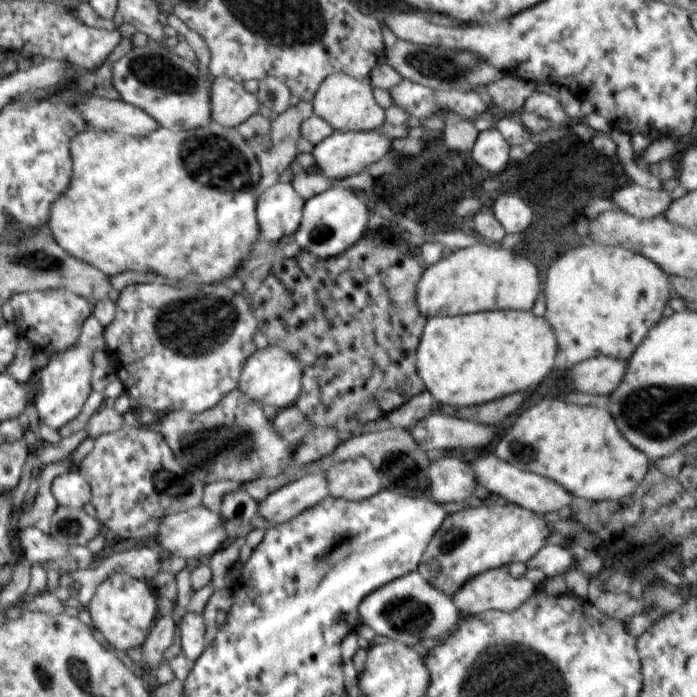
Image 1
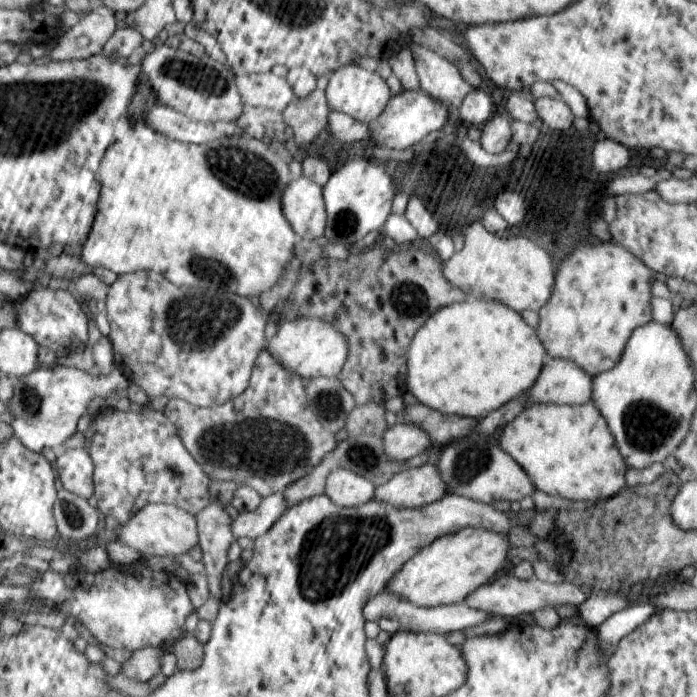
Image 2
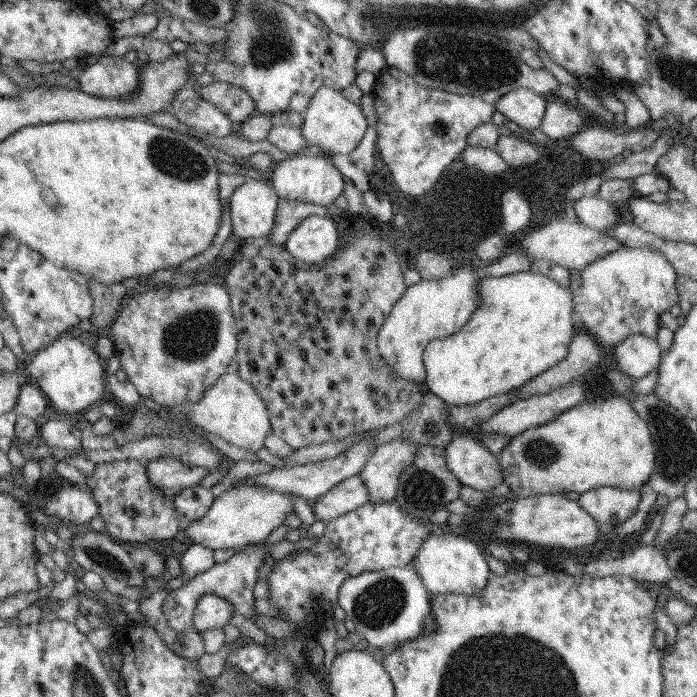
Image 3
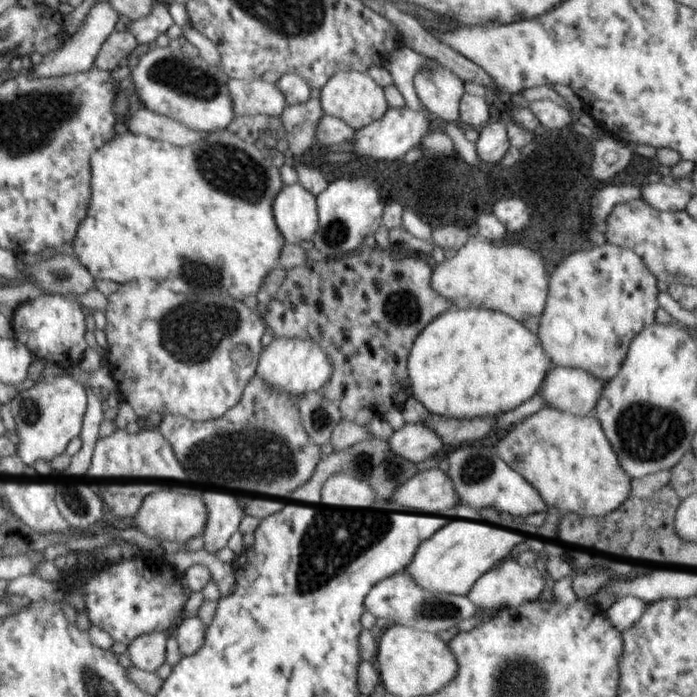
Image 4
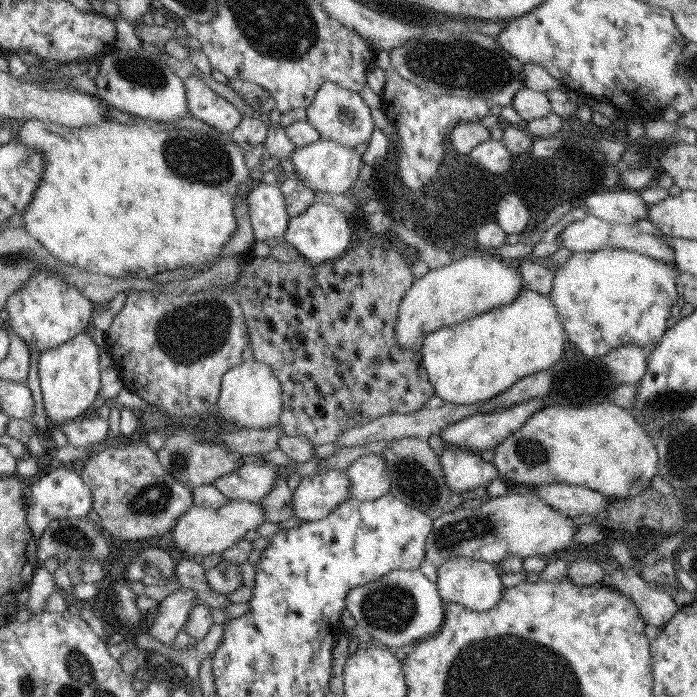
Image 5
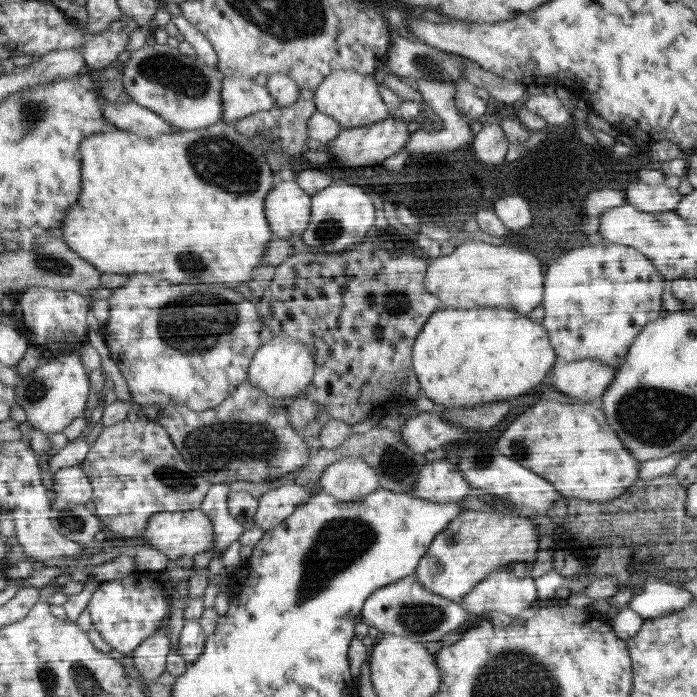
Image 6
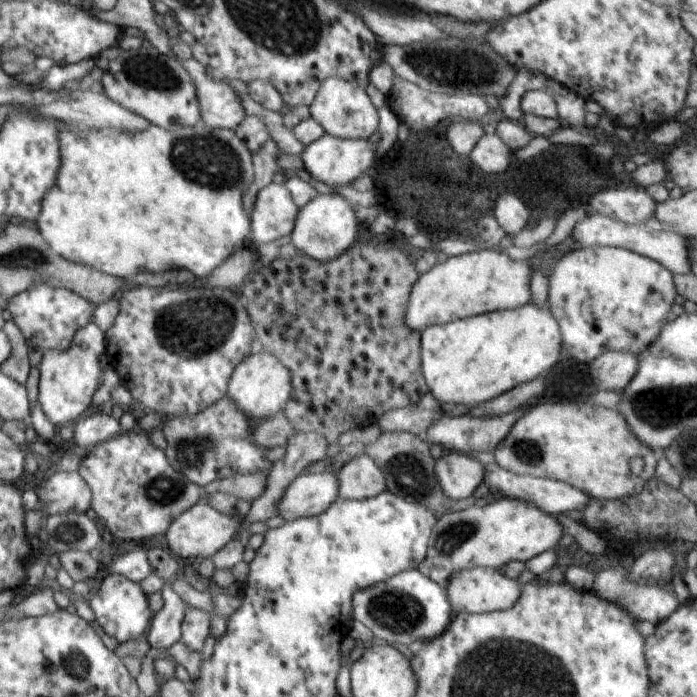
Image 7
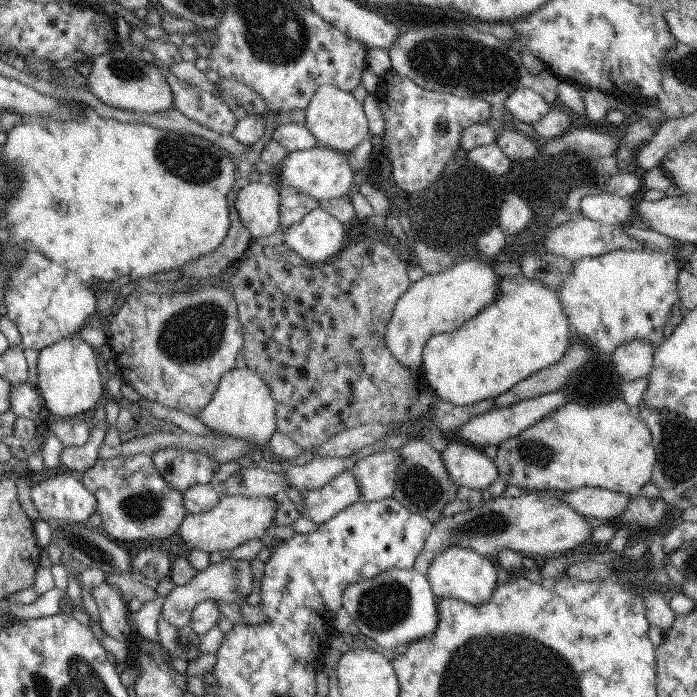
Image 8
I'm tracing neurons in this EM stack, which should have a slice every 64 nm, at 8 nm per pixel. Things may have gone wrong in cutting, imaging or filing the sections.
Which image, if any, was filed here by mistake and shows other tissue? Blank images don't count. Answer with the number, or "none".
none

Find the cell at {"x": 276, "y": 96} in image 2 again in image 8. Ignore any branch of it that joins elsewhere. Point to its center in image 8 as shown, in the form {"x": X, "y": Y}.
{"x": 200, "y": 106}

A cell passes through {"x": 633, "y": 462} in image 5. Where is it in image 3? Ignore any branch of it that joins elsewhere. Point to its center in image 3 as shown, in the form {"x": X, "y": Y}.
{"x": 601, "y": 443}

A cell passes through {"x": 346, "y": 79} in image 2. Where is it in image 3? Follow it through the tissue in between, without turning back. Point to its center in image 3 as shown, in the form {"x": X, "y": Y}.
{"x": 333, "y": 123}

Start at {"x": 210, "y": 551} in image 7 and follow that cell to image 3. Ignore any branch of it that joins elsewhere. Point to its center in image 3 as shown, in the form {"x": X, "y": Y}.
{"x": 245, "y": 516}

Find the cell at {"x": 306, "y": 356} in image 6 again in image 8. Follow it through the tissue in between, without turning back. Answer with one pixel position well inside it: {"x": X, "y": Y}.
{"x": 243, "y": 407}

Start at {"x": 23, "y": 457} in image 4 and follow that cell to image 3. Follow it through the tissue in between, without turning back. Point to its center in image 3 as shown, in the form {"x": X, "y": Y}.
{"x": 71, "y": 374}

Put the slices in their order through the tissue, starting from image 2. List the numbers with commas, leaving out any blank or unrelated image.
2, 4, 6, 1, 7, 5, 8, 3

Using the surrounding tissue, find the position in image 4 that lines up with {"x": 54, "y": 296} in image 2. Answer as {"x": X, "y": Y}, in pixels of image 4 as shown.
{"x": 53, "y": 306}

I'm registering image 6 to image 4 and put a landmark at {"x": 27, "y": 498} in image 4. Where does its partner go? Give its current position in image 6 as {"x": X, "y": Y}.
{"x": 24, "y": 515}

